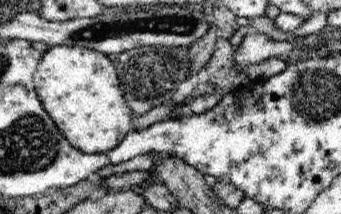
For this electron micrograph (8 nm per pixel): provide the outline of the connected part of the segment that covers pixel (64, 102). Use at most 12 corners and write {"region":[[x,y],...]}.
{"region":[[47,50],[34,85],[84,155],[132,131],[117,69],[98,51]]}

